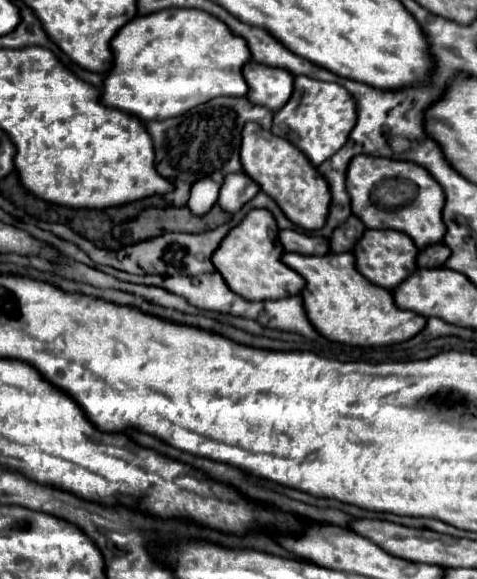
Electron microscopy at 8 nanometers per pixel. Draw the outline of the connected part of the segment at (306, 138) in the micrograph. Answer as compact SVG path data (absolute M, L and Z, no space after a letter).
M296 76L294 92L286 106L282 106L274 114L270 132L274 136L292 142L314 166L320 166L324 160L328 160L346 144L354 124L356 124L356 102L340 84L322 82L308 76Z

